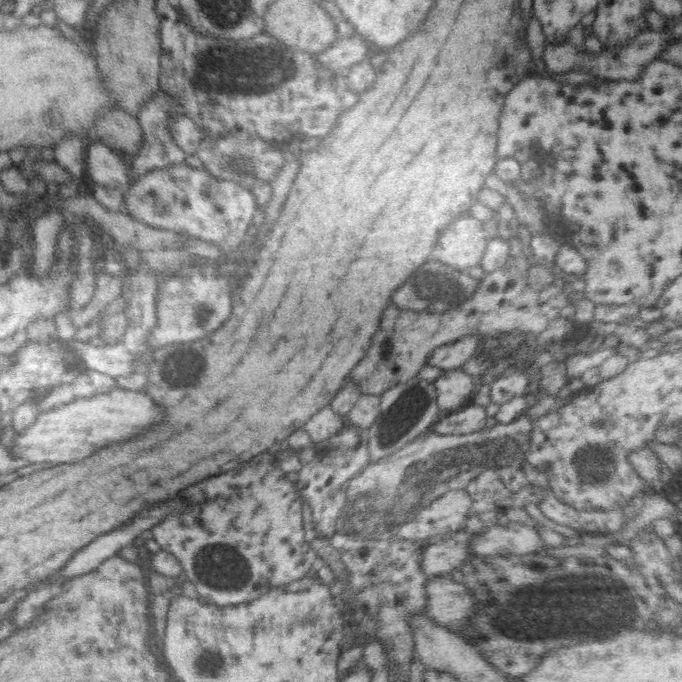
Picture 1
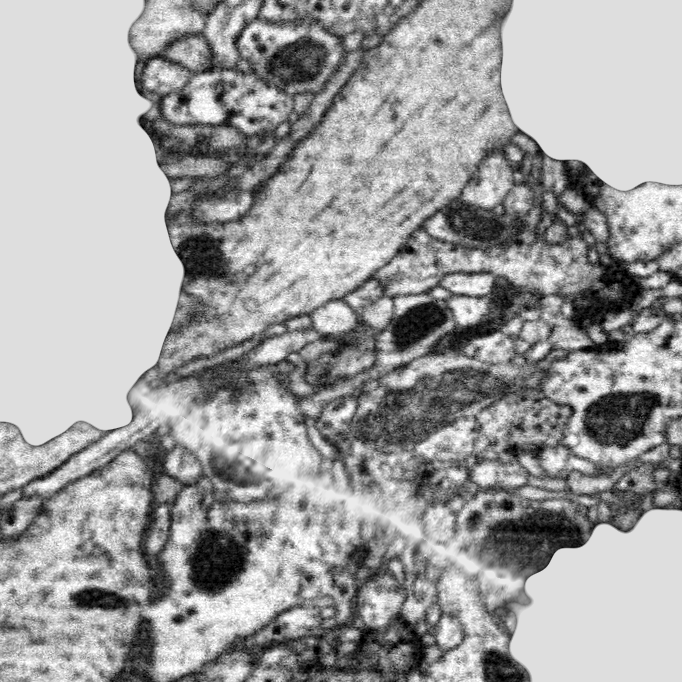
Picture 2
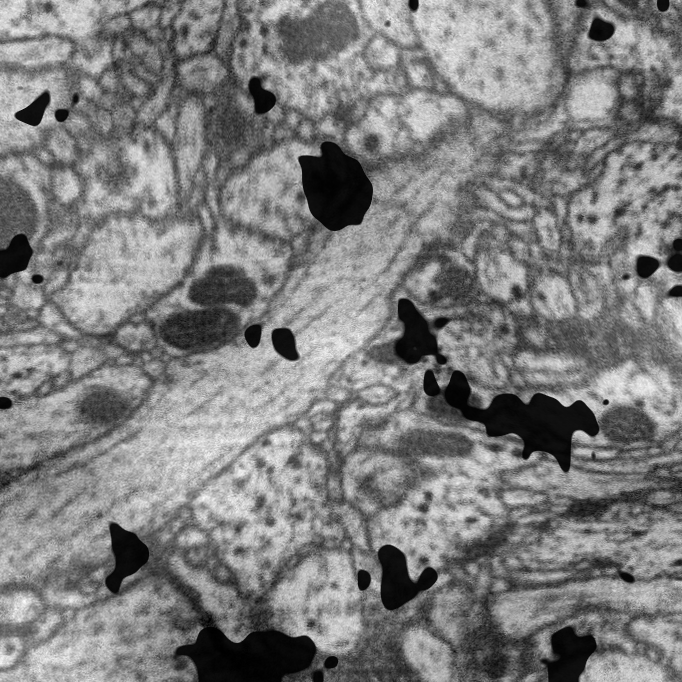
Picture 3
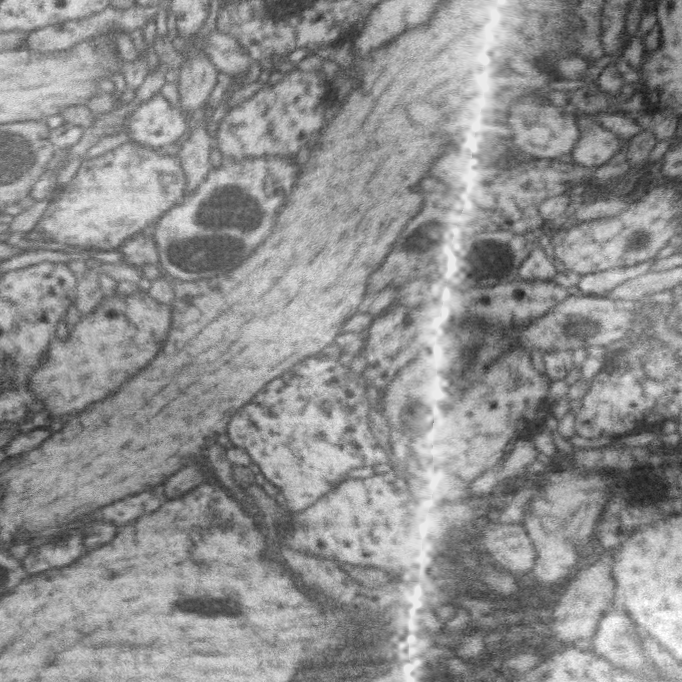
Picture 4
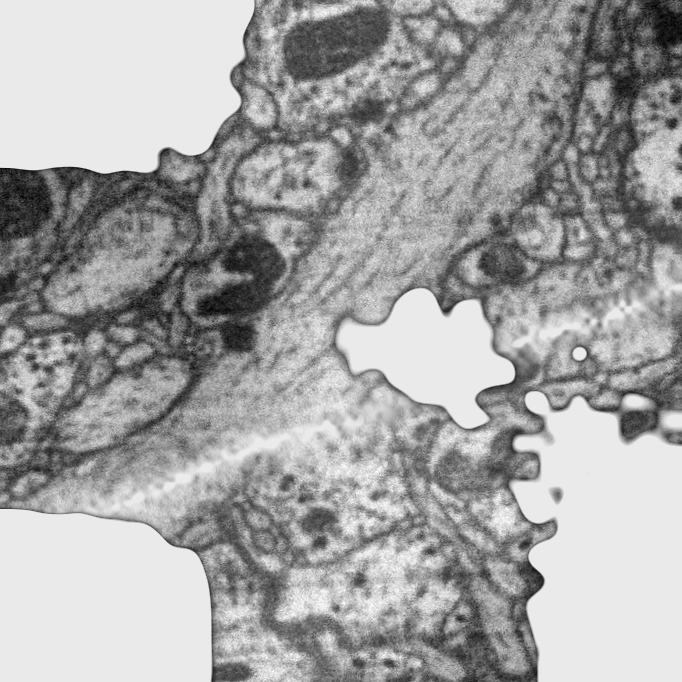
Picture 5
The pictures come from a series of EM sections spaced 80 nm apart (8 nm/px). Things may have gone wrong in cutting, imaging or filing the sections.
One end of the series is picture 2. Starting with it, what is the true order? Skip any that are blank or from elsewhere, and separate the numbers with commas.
2, 1, 5, 4, 3

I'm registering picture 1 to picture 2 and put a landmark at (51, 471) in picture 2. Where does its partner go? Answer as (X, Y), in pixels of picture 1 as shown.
(47, 569)

